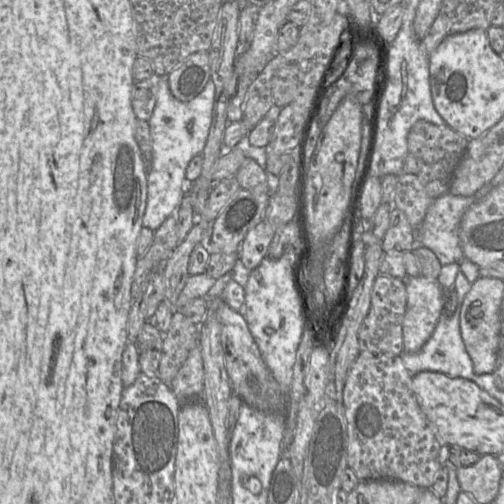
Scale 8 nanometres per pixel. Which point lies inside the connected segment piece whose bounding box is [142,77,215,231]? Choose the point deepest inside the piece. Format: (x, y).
(179, 130)

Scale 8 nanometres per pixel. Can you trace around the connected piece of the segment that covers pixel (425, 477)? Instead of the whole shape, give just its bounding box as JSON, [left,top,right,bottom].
[343,351,449,488]

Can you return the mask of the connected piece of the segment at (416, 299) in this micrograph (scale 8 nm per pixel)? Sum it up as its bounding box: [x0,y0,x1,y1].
[403,275,444,352]

